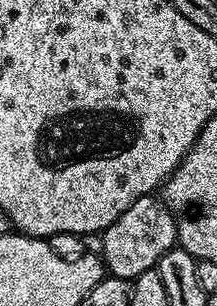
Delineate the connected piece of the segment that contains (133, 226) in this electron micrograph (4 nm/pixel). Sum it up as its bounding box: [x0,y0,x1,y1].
[99,197,178,280]

